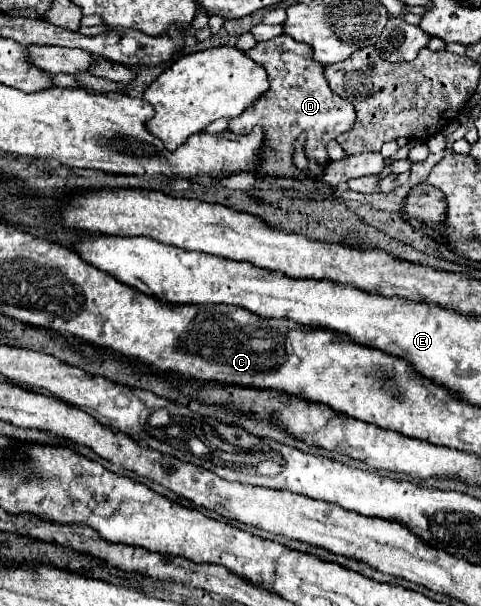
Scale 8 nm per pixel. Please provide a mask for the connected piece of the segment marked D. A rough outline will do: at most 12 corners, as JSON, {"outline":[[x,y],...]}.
{"outline":[[288,35],[246,51],[270,89],[228,131],[264,131],[260,177],[304,181],[294,143],[326,165],[328,141],[352,129],[310,45]]}

